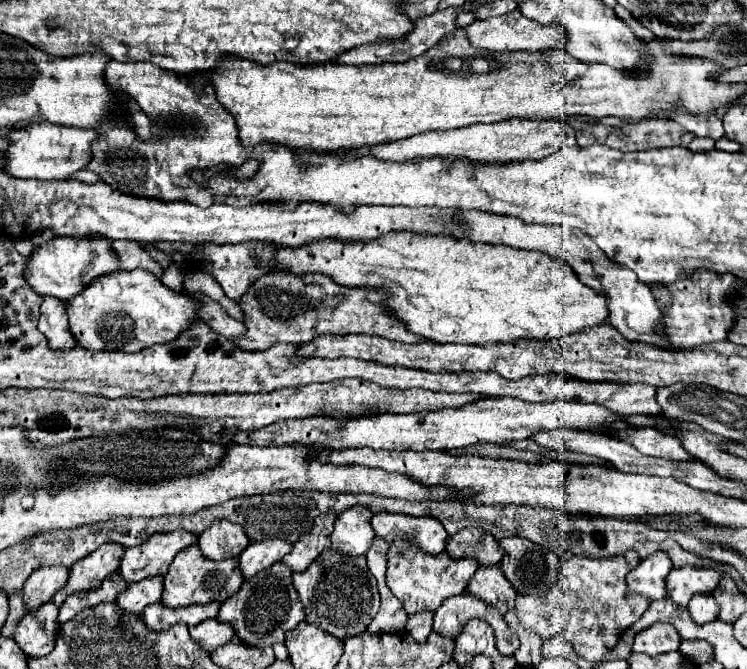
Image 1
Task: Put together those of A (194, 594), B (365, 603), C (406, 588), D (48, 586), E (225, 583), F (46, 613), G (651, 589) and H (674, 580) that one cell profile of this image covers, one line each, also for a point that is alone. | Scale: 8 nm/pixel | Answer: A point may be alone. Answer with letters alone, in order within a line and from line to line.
A E
B
C
D
F
G
H

